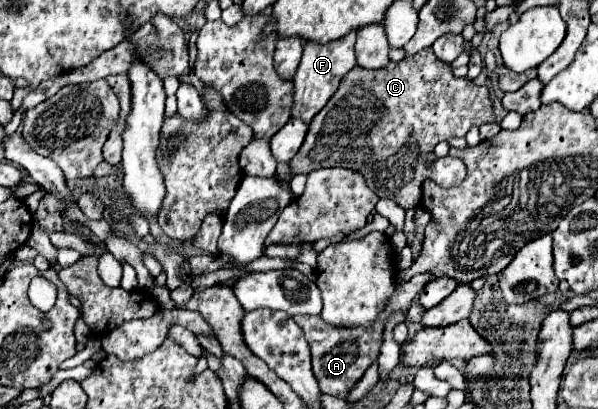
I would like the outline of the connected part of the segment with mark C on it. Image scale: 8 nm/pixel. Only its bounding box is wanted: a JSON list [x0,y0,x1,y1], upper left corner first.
[290,49,494,207]

